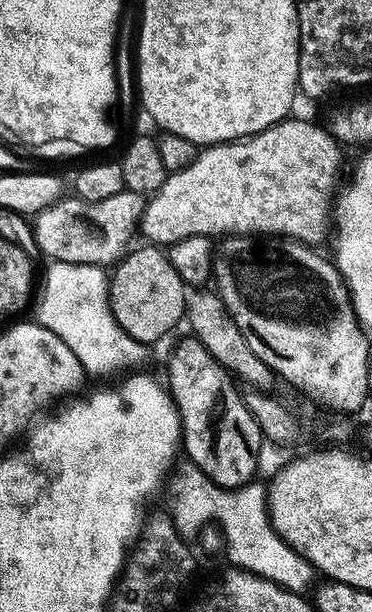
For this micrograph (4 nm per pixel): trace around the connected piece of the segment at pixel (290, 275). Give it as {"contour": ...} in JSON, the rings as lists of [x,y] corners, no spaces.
{"contour":[[[232,233],[215,244],[212,257],[215,290],[222,297],[230,317],[234,317],[238,329],[242,329],[246,345],[255,347],[263,363],[268,360],[268,347],[272,347],[268,327],[332,327],[332,323],[340,319],[340,299],[344,299],[344,307],[352,307],[344,278],[335,262],[331,258],[323,259],[316,251],[319,250],[315,246],[301,239],[289,239],[286,235],[257,237]]]}

